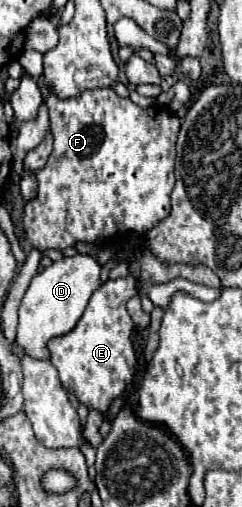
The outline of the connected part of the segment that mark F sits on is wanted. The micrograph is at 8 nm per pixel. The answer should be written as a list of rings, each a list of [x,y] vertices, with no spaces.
[[[102,87],[102,89],[92,89],[92,91],[84,91],[84,95],[78,95],[76,99],[56,99],[56,95],[52,95],[50,89],[50,97],[46,101],[48,107],[48,115],[50,115],[50,129],[54,135],[54,151],[48,159],[48,163],[44,165],[44,169],[38,171],[36,179],[38,179],[38,195],[34,201],[26,203],[24,209],[24,229],[26,229],[26,237],[30,241],[32,247],[46,251],[46,249],[58,249],[64,251],[66,247],[78,245],[78,243],[90,243],[90,245],[102,245],[108,237],[126,233],[126,231],[134,231],[140,235],[146,235],[154,225],[158,225],[162,219],[166,219],[170,215],[170,193],[174,189],[174,145],[176,145],[176,137],[180,131],[180,119],[174,113],[168,113],[162,107],[148,107],[142,109],[138,105],[134,105],[128,97],[122,99],[116,95],[114,89],[110,87]]]

